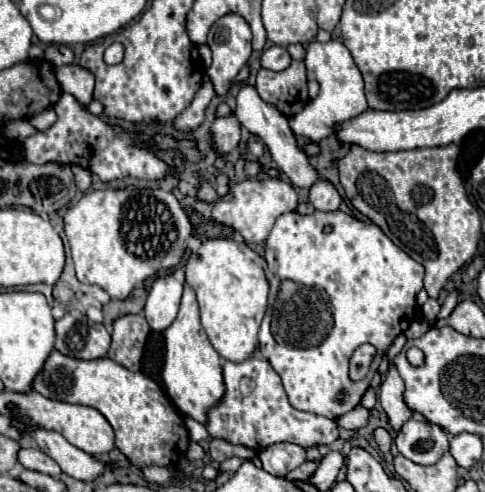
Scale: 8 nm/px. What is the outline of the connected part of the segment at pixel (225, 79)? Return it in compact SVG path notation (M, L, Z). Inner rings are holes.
M225 14L219 18L207 36L213 52L213 62L207 70L217 96L225 96L251 56L251 28L239 14Z

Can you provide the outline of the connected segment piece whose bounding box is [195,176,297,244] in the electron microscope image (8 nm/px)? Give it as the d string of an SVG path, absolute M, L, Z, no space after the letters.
M199 176L199 180L201 180L201 186L199 186L195 198L205 204L211 204L211 218L225 226L231 226L235 232L239 232L243 236L243 240L247 244L265 242L275 220L279 218L279 214L297 210L297 192L293 190L291 184L287 184L283 180L249 178L243 182L237 182L231 188L231 194L227 198L221 198L209 180L205 180L201 176Z

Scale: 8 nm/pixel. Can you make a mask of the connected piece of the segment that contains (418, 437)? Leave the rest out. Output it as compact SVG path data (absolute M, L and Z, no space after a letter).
M407 420L395 438L397 452L407 460L423 466L435 464L447 450L449 438L445 430L427 420Z

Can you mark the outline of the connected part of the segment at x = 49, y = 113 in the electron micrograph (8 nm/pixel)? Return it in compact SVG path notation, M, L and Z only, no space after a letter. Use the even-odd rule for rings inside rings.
M47 108L45 112L39 112L37 116L31 116L29 118L29 124L37 130L37 132L45 132L47 128L51 128L55 124L57 116L55 116L55 110L53 108Z

